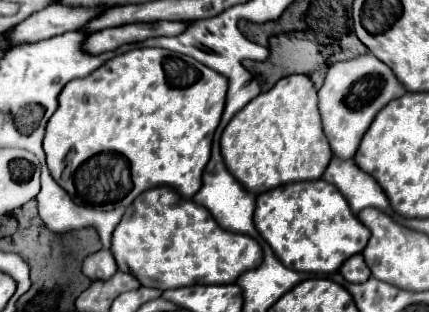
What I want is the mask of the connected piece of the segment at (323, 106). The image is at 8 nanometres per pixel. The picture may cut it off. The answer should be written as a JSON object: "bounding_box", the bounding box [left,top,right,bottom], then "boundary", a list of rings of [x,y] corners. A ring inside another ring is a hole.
{"bounding_box":[318,53,406,159],"boundary":[[[372,53],[362,57],[334,63],[328,69],[326,81],[318,91],[318,107],[322,115],[322,127],[330,141],[330,149],[338,159],[352,159],[362,135],[370,127],[374,115],[392,99],[398,99],[406,89],[398,83],[392,69],[376,59]]]}

